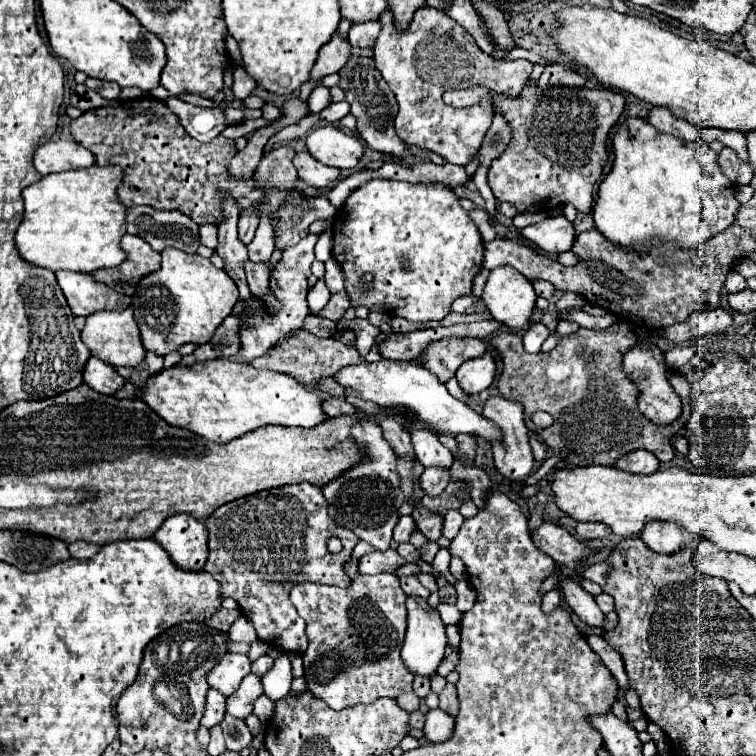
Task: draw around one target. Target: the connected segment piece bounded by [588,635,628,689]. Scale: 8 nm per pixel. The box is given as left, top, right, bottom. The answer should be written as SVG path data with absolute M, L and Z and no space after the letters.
M596 635L588 637L588 645L604 661L604 665L610 669L610 673L618 681L620 689L628 689L628 677L626 677L626 671L624 671L624 663L622 663L620 653L616 649L612 649L602 637L596 637Z

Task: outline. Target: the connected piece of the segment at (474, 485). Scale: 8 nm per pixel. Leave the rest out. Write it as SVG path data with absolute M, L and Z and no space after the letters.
M460 459L454 461L450 473L452 473L452 481L458 481L458 479L468 481L470 497L476 503L476 507L482 509L484 507L484 499L490 493L490 479L488 479L488 475L482 469L474 467L474 465L464 465Z

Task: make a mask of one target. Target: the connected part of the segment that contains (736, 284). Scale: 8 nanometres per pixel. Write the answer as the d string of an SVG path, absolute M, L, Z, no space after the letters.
M732 269L732 271L728 273L728 279L726 279L724 287L726 287L728 293L738 293L738 291L746 289L746 279L744 279L736 269Z

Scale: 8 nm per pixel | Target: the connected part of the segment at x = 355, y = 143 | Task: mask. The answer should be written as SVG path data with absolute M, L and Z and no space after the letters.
M332 125L314 129L306 139L306 147L314 159L336 169L352 169L364 155L364 145L358 137Z

